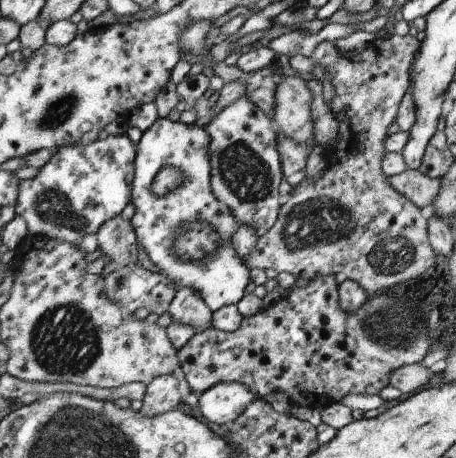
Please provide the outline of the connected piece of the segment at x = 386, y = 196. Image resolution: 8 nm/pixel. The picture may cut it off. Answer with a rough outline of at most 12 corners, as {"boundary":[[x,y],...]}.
{"boundary":[[416,36],[329,41],[335,154],[294,186],[248,267],[368,296],[435,264],[382,171]]}

